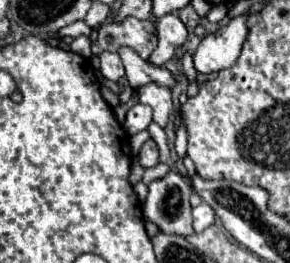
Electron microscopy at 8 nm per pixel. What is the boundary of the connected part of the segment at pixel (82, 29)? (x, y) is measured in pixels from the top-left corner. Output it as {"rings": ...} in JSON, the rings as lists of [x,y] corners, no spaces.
{"rings":[[[76,21],[64,29],[58,31],[58,35],[72,35],[72,37],[78,37],[78,35],[90,35],[90,27],[84,23],[84,21]]]}

